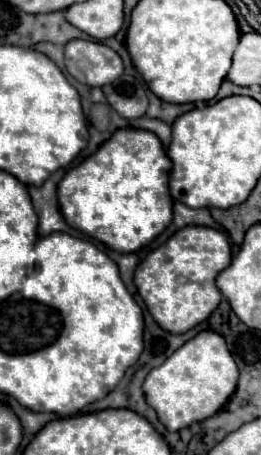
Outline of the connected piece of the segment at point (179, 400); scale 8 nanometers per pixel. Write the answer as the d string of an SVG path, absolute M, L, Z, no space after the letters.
M207 329L181 345L163 365L151 369L143 383L143 391L147 395L147 403L157 411L159 421L169 431L179 431L195 421L215 415L233 395L237 377L239 369L225 345L225 339Z

